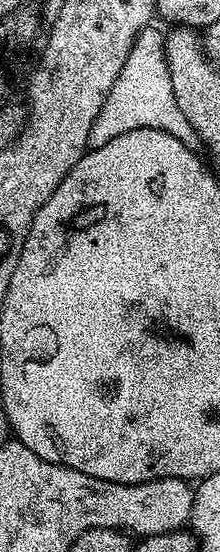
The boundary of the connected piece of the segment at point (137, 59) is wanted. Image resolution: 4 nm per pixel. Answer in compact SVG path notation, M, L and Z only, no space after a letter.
M148 26L136 38L124 66L114 83L114 90L108 94L100 114L96 114L96 122L92 122L90 131L90 148L99 148L112 138L120 138L120 134L128 134L132 130L160 130L172 134L186 148L195 150L203 147L201 138L191 123L184 118L173 98L172 81L169 77L168 62L165 60L165 42L163 33L158 33L154 26Z

